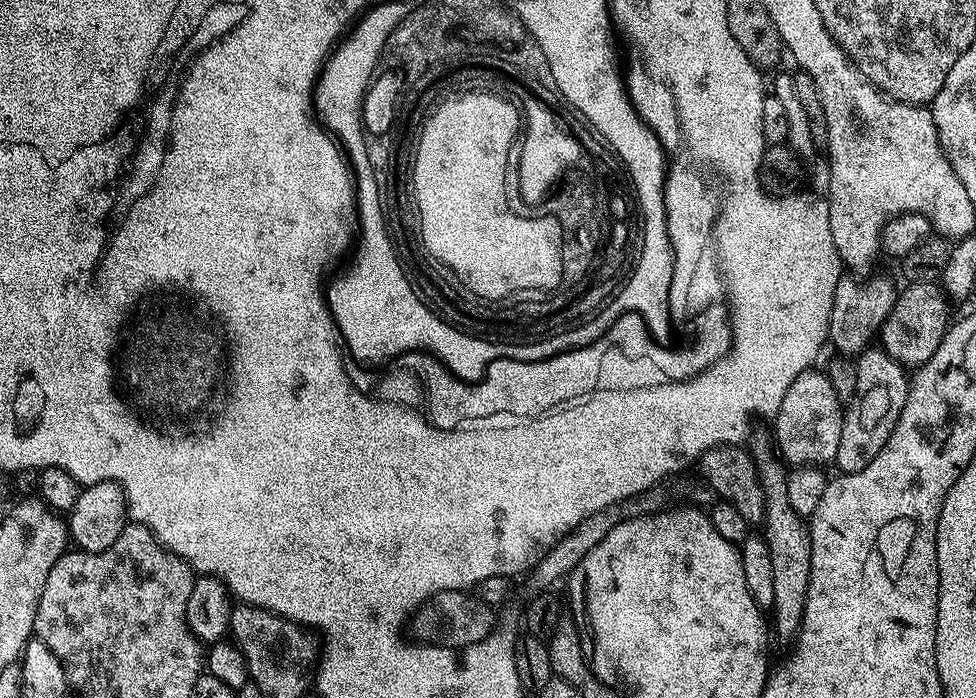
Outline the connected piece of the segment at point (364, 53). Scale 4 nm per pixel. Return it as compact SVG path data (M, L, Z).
M349 35L339 45L340 60L332 58L325 63L322 75L316 82L314 108L319 119L342 145L351 167L354 169L354 187L358 197L358 212L368 212L368 224L376 224L376 184L372 184L372 172L368 172L368 156L364 156L364 144L360 144L360 88L372 72L372 60L376 60L380 48L368 48L364 40Z

